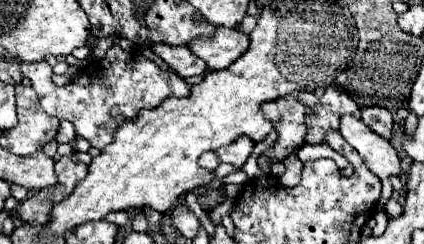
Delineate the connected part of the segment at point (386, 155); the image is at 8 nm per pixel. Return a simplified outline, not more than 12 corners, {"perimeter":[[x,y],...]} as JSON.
{"perimeter":[[354,116],[340,118],[340,134],[360,154],[382,190],[375,210],[402,172],[396,150]]}

